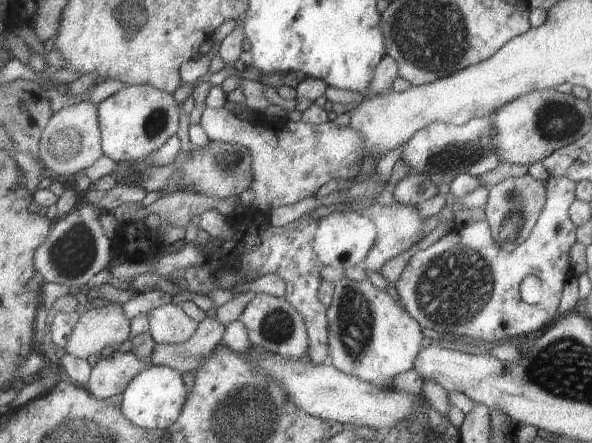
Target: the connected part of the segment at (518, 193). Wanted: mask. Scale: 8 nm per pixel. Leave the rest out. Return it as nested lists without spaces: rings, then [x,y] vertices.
[[[528,173],[521,177],[509,177],[488,187],[486,204],[483,206],[484,220],[488,223],[492,240],[510,252],[524,240],[535,225],[545,205],[545,185]]]

